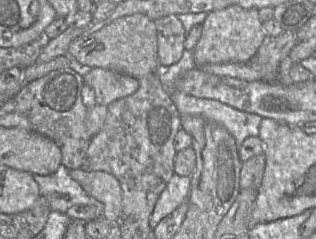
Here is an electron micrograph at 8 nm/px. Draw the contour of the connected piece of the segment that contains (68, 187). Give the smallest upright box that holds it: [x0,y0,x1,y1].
[33,164,102,217]

